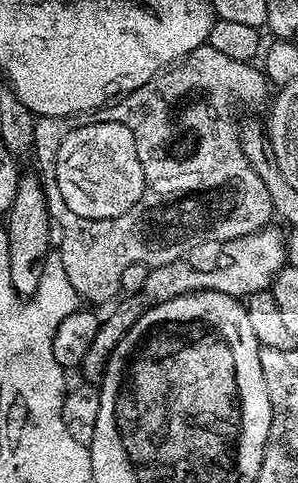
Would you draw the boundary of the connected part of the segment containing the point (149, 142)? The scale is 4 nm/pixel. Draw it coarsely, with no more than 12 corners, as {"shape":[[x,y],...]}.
{"shape":[[206,43],[116,103],[145,190],[117,218],[62,203],[78,298],[274,220],[225,98],[262,70]]}

